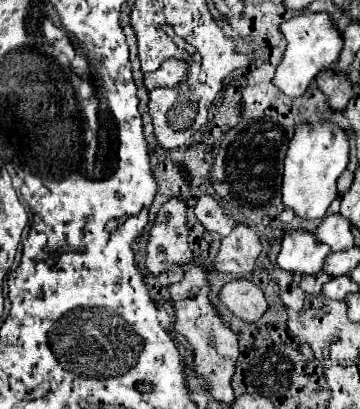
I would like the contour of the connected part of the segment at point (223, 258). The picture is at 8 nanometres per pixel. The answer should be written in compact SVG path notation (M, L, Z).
M238 224L228 236L222 239L212 268L224 274L252 272L261 251L262 245L256 232L244 224Z

